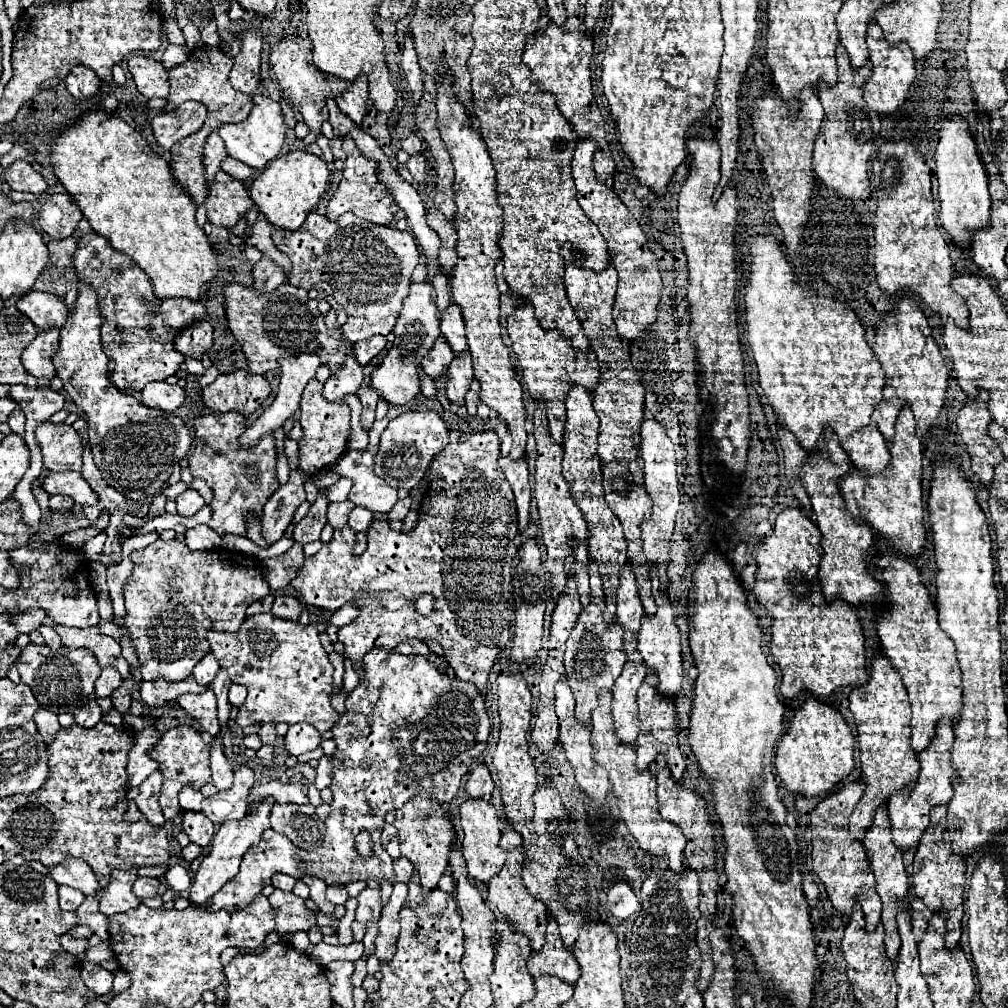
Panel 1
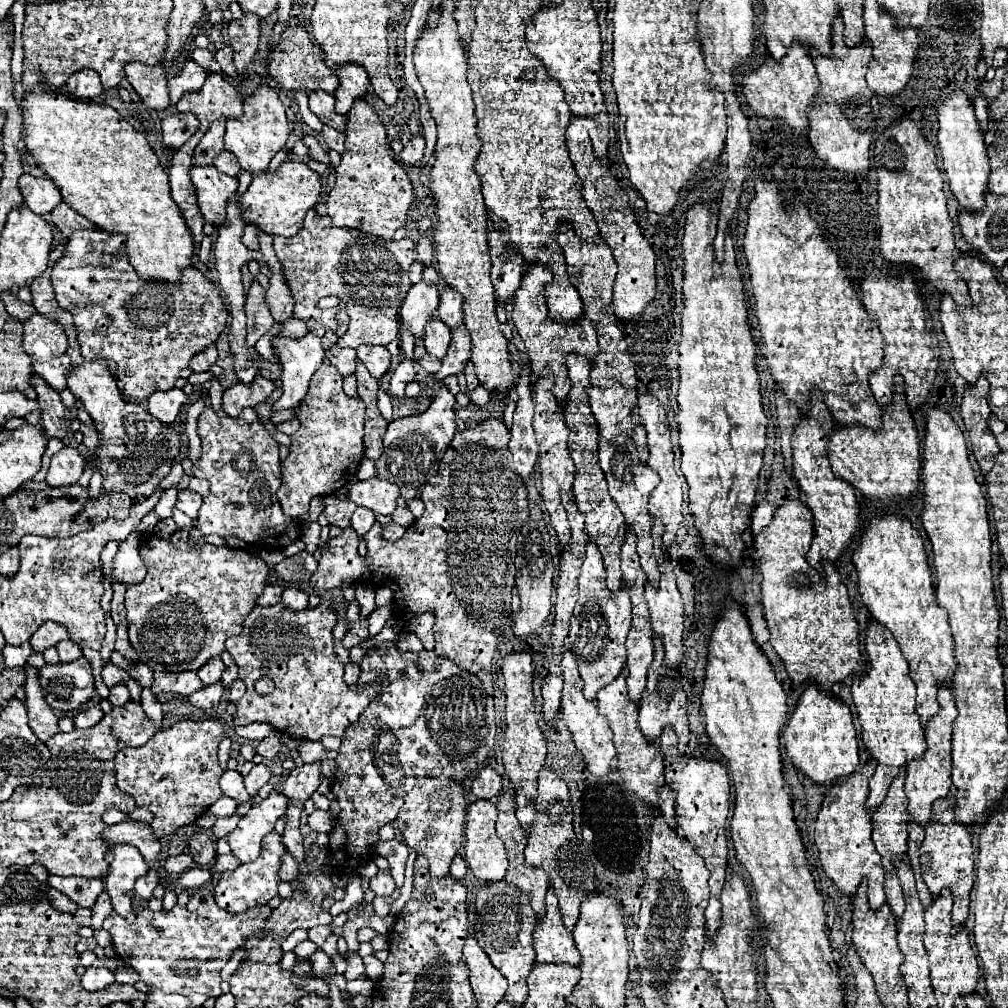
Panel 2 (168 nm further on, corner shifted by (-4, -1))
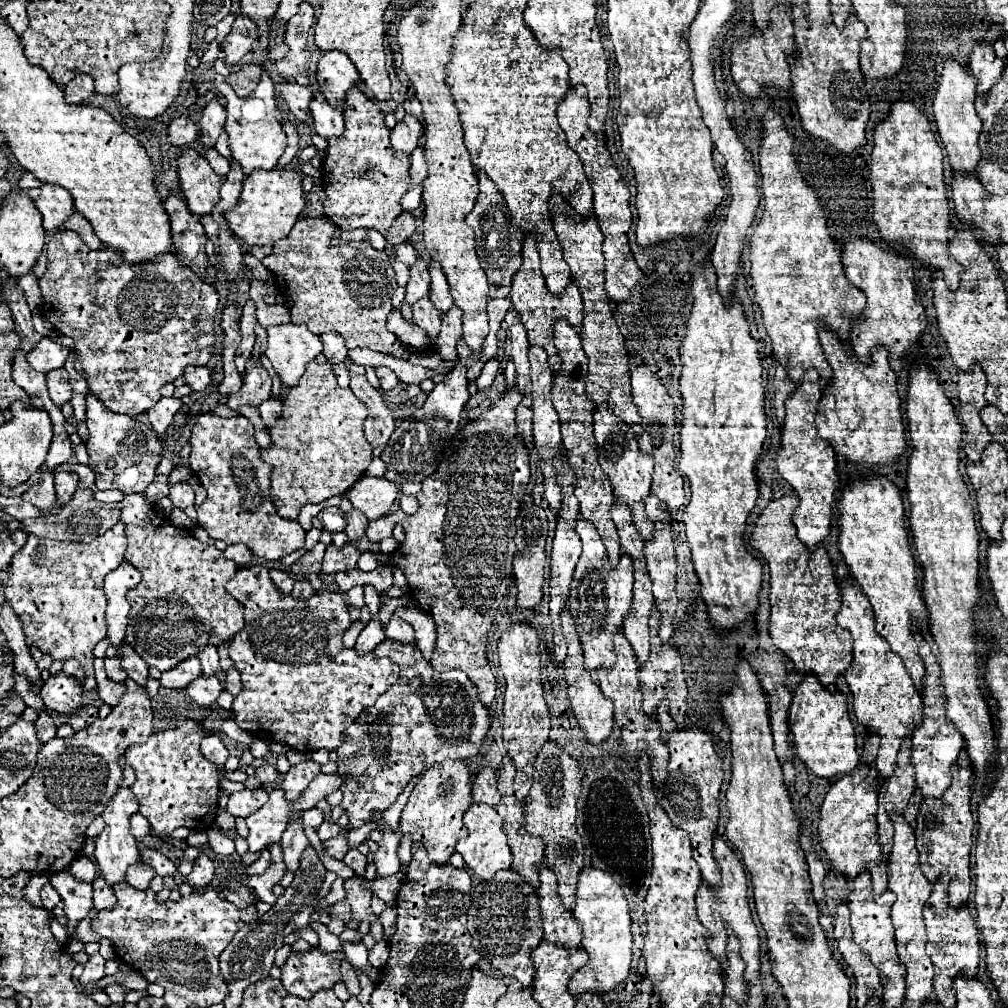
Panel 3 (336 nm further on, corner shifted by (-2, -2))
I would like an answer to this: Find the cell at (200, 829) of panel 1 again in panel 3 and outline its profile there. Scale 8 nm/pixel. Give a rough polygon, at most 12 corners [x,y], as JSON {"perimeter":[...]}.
{"perimeter":[[201,853],[187,883],[193,891],[203,891],[213,879],[211,859]]}

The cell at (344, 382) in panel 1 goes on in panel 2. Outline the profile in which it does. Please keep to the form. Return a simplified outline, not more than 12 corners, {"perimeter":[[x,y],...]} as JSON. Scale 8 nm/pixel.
{"perimeter":[[333,346],[327,358],[341,376],[355,374],[357,352]]}

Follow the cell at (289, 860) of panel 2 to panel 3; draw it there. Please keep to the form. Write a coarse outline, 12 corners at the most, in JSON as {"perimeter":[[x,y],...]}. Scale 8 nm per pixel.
{"perimeter":[[301,819],[289,821],[281,837],[287,871],[297,871],[309,847]]}

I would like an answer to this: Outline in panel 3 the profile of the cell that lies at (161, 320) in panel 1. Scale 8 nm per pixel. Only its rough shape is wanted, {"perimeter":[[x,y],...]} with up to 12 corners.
{"perimeter":[[57,231],[41,315],[137,417],[215,351],[219,295],[177,255]]}

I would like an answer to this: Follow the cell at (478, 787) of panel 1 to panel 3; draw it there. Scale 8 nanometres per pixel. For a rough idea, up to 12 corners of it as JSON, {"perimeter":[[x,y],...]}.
{"perimeter":[[485,767],[473,783],[473,801],[497,807],[497,777]]}

